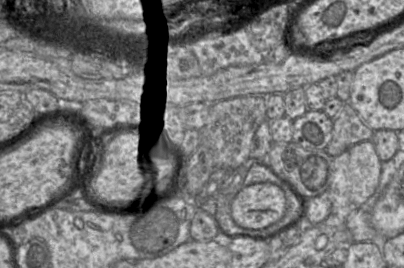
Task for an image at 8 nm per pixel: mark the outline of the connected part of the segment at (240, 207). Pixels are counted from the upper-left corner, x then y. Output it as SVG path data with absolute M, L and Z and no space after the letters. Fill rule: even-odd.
M272 183L243 187L231 203L235 223L245 229L263 229L276 223L287 207L284 190Z

